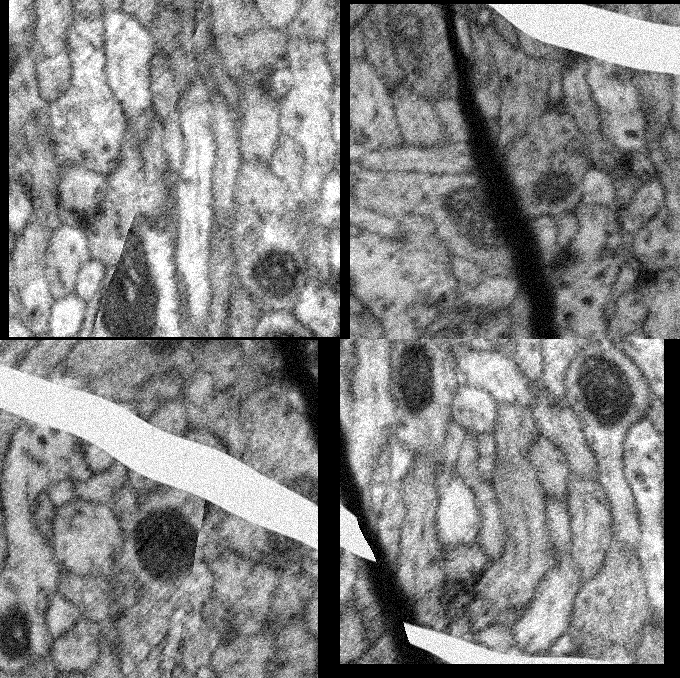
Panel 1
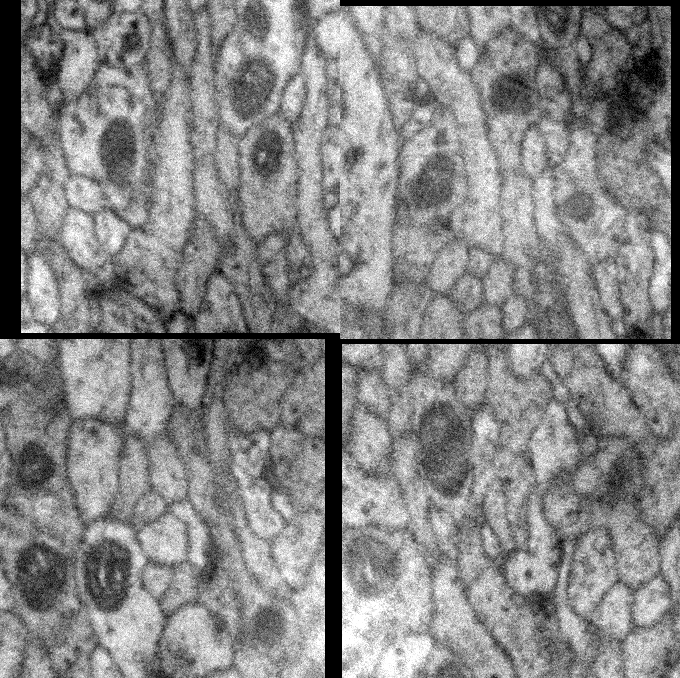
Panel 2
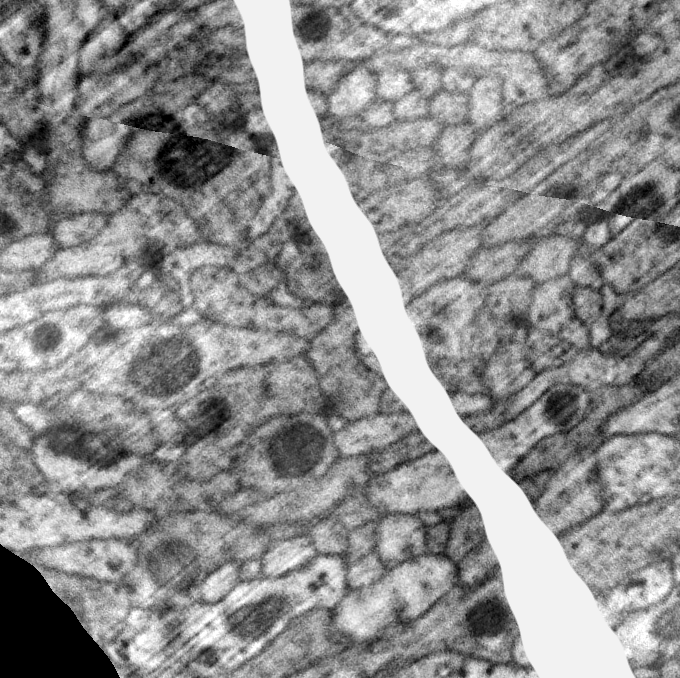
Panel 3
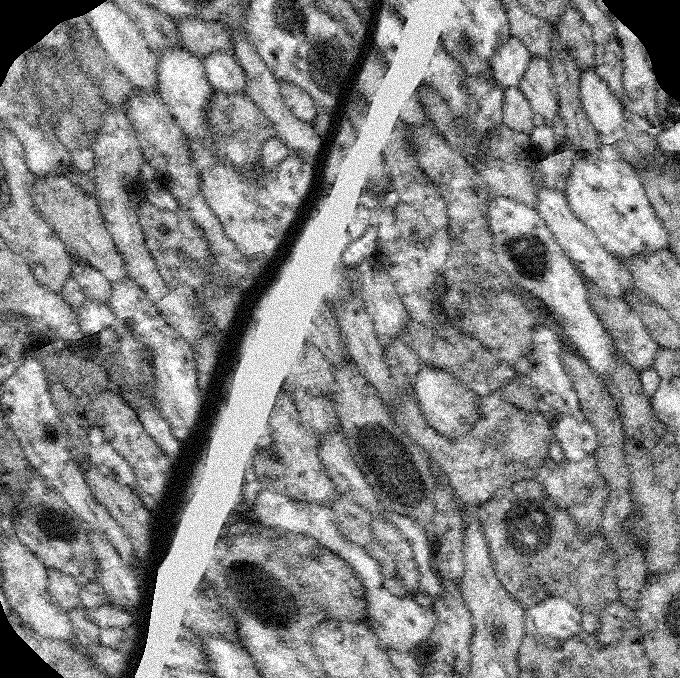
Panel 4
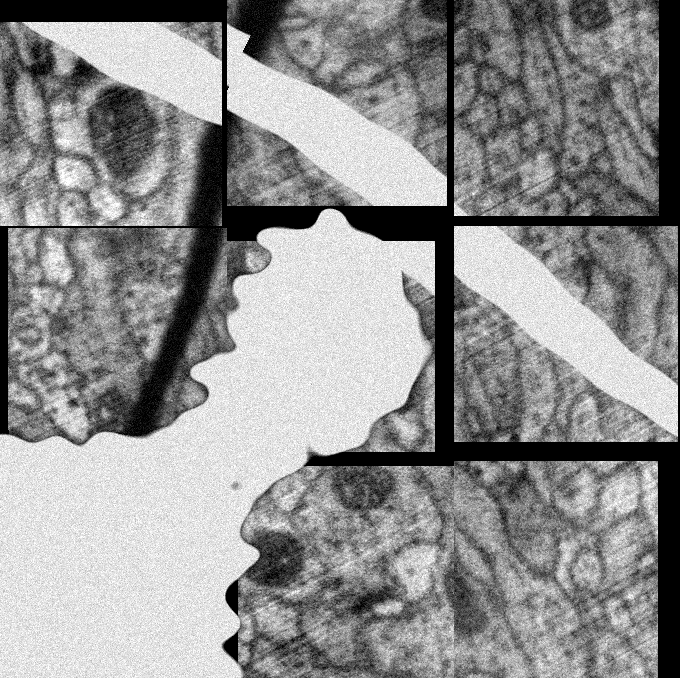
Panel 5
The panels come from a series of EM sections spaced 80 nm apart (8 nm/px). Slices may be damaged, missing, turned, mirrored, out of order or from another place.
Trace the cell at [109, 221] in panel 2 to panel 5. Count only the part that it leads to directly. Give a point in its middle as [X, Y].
[108, 206]

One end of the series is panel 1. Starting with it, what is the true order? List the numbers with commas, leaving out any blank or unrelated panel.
1, 5, 2, 4, 3

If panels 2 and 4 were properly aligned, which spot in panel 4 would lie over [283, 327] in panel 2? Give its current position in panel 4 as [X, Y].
[467, 269]

